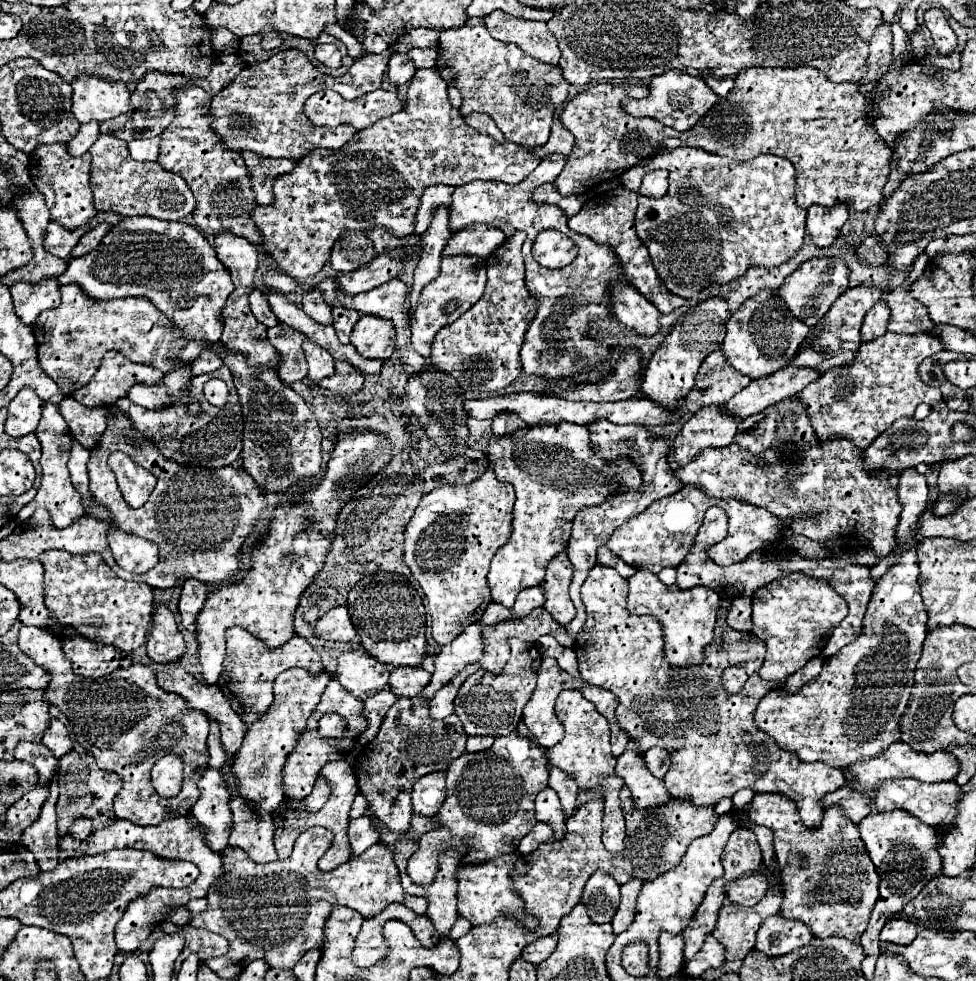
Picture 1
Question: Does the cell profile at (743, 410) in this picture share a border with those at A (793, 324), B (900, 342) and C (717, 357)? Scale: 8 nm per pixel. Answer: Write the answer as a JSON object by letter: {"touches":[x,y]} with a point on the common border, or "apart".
{"A":{"touches":[772,372]},"B":{"touches":[809,383]},"C":{"touches":[738,392]}}

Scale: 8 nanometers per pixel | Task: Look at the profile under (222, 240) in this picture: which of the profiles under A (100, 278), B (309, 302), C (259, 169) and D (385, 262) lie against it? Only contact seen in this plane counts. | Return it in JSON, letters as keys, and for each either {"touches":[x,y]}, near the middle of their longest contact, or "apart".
{"A":{"touches":[220,261]},"B":"apart","C":"apart","D":"apart"}

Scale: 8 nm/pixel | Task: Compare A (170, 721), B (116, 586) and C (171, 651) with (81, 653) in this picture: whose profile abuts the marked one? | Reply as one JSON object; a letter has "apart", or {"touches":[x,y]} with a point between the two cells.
{"A":{"touches":[80,674]},"B":{"touches":[96,642]},"C":"apart"}

